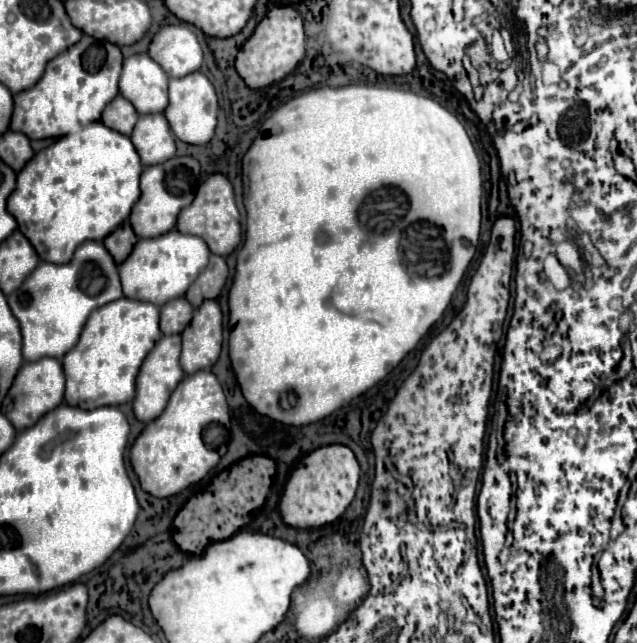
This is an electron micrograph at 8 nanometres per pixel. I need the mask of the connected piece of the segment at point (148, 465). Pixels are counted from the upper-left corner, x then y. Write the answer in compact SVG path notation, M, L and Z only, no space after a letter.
M204 370L186 376L178 384L162 416L150 422L132 444L130 462L142 490L156 498L168 498L200 482L220 460L220 454L204 444L202 434L210 424L230 426L230 414L218 378L210 370Z

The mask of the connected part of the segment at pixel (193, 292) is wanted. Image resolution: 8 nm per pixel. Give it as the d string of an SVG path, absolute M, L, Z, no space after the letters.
M212 254L212 256L210 256L210 264L206 266L206 270L194 280L192 288L188 288L186 300L188 300L194 308L198 308L204 300L214 300L214 298L218 298L220 290L224 288L226 276L228 276L226 260L224 260L222 256Z

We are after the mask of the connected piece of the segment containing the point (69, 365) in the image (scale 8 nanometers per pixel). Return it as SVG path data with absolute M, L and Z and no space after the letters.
M120 298L94 310L78 344L62 358L66 374L64 400L84 410L118 406L132 400L136 392L136 372L160 336L158 308L154 304Z

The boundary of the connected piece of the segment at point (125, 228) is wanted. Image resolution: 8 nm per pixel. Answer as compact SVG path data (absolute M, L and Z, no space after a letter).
M124 222L120 228L116 228L112 234L108 234L104 238L104 246L108 248L108 252L112 252L112 258L116 260L116 264L120 264L132 252L136 240L138 240L138 236L132 232L130 224Z

